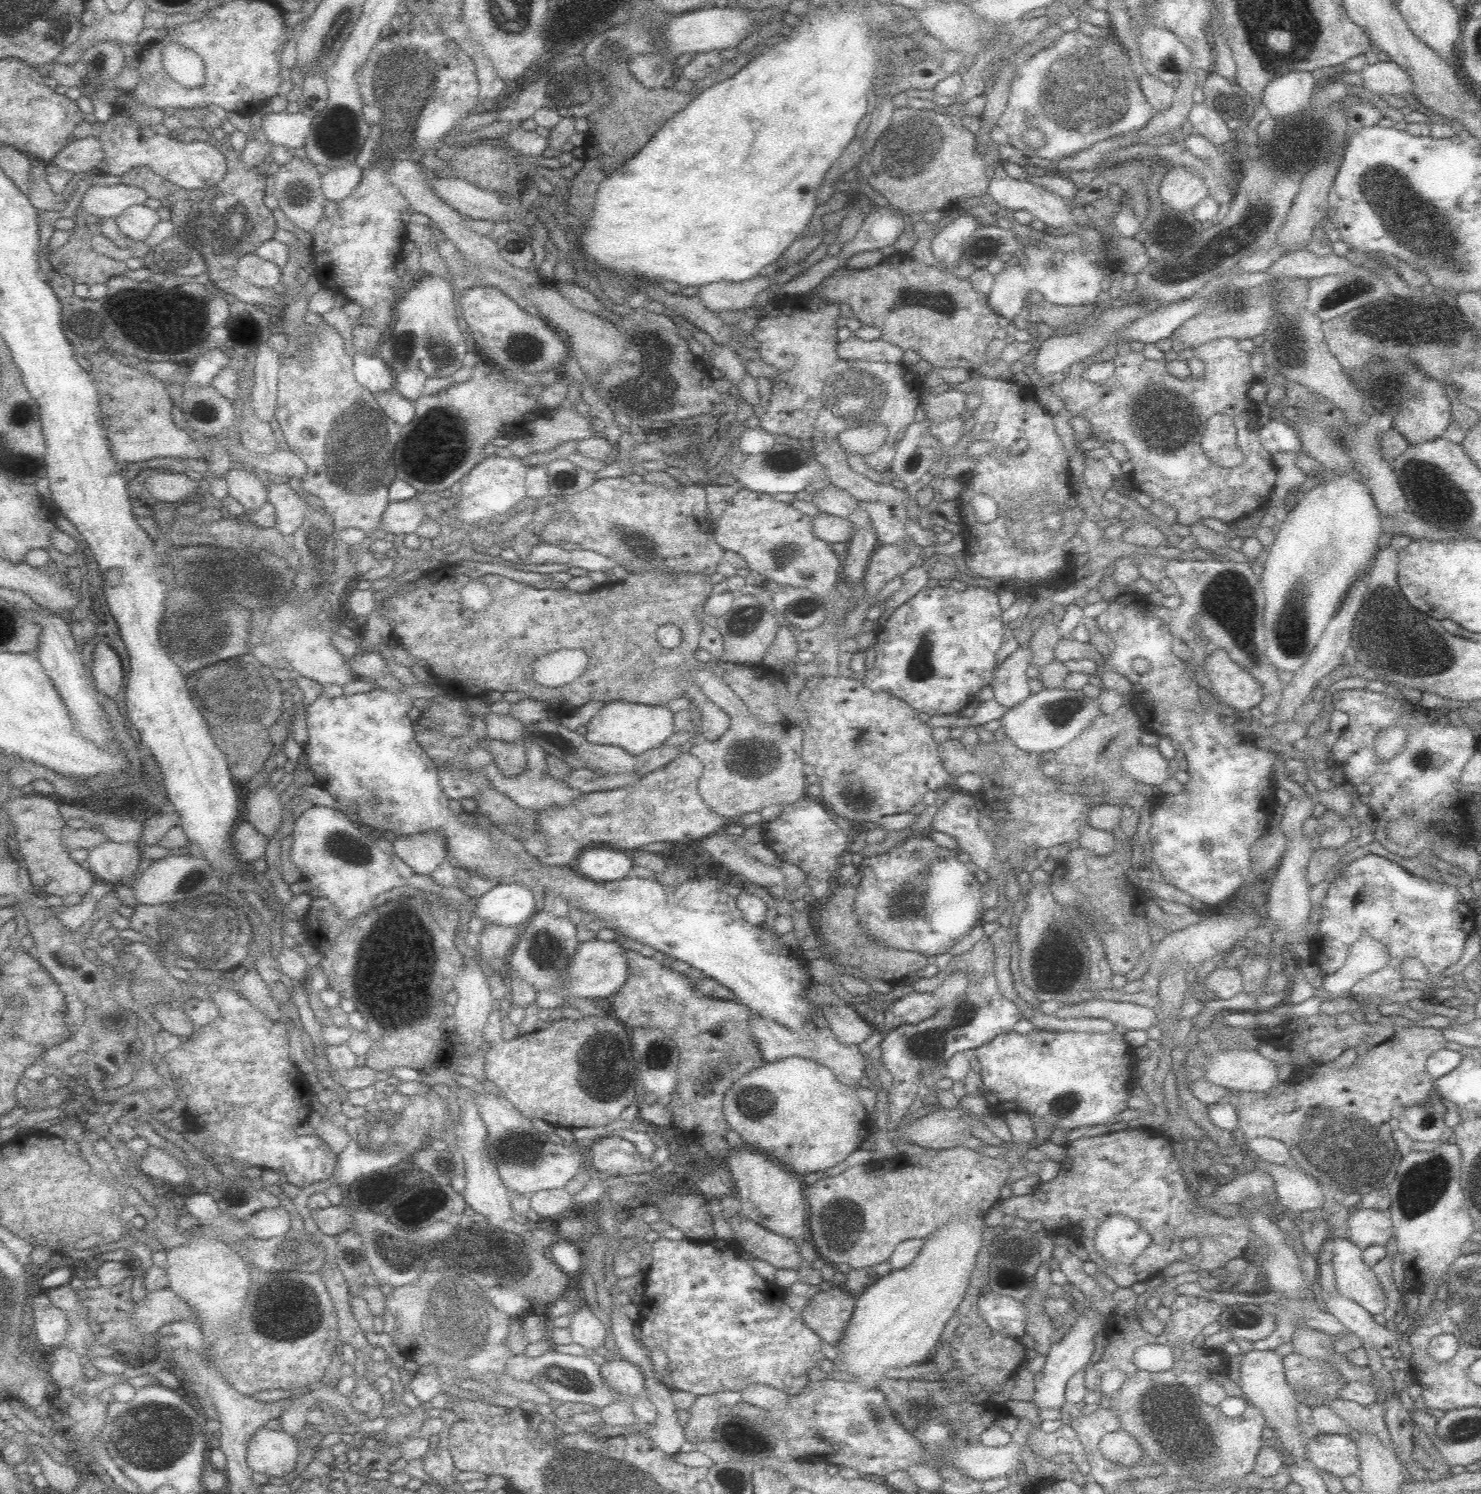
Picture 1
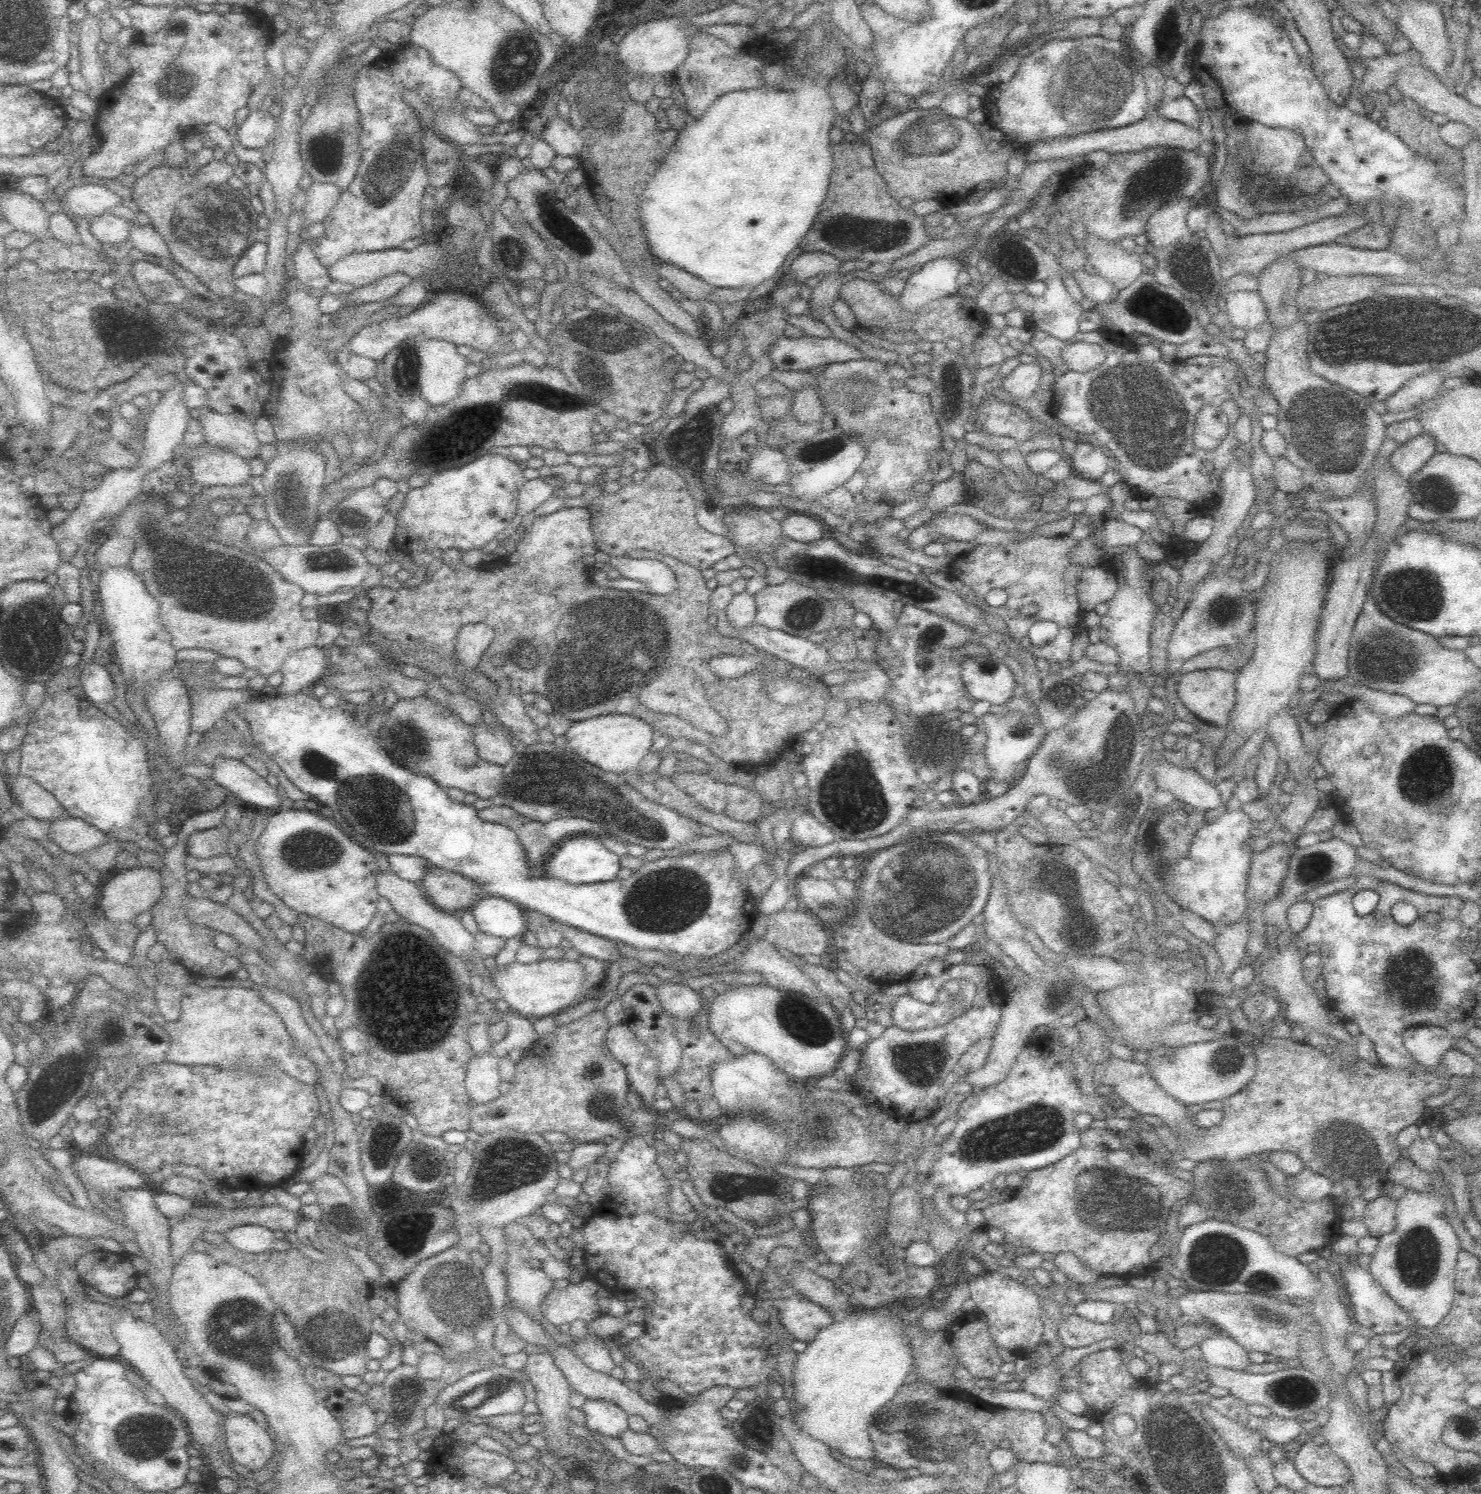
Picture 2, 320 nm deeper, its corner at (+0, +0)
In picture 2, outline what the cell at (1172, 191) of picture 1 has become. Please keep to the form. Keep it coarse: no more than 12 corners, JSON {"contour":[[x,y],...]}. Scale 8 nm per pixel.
{"contour":[[1175,198],[1158,207],[1145,227],[1162,248],[1191,235],[1187,215],[1197,199]]}

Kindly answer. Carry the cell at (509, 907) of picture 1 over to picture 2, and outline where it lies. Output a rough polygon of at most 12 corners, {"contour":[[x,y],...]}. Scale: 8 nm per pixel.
{"contour":[[486,896],[469,911],[478,930],[510,939],[524,932],[516,901]]}

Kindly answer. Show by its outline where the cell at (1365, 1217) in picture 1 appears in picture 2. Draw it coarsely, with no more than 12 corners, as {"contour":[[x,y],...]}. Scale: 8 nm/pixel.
{"contour":[[1380,1194],[1365,1206],[1370,1236],[1395,1229],[1398,1202]]}

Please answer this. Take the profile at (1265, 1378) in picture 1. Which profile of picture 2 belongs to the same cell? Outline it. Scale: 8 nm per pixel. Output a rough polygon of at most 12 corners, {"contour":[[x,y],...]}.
{"contour":[[1224,1334],[1199,1345],[1211,1366],[1245,1370],[1256,1359]]}

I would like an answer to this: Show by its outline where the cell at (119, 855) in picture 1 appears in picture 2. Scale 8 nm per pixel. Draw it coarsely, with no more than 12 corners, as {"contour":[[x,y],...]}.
{"contour":[[81,818],[50,822],[49,840],[71,855],[110,836]]}

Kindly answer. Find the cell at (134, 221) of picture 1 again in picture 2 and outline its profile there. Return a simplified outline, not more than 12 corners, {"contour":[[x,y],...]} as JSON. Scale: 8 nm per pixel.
{"contour":[[110,211],[91,219],[95,245],[128,241],[133,221]]}

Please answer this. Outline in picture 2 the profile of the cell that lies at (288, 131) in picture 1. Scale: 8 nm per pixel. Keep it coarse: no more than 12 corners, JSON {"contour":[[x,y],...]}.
{"contour":[[257,109],[235,129],[235,143],[266,151],[277,118]]}

